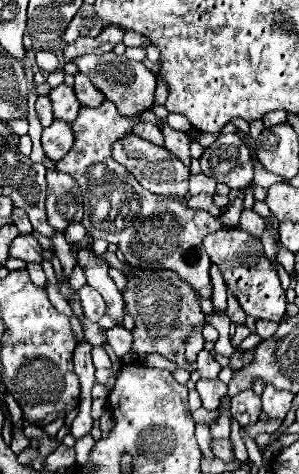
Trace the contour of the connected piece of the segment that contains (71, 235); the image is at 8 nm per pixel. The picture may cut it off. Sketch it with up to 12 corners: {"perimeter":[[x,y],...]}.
{"perimeter":[[83,224],[65,230],[67,240],[81,242],[87,236]]}

